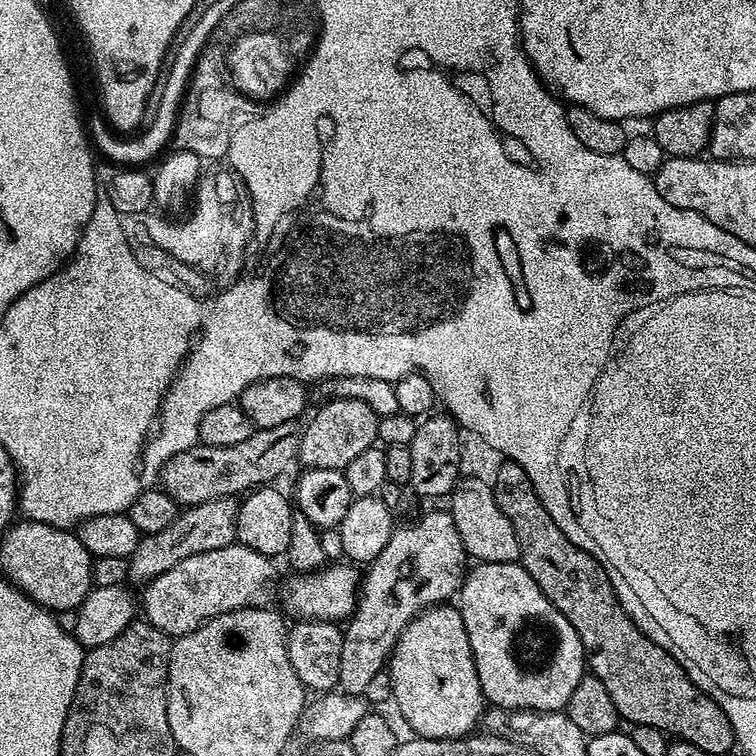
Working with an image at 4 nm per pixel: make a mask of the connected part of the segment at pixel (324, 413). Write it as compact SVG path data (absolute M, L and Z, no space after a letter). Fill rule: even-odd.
M336 396L329 404L324 404L312 416L312 421L303 425L300 434L299 463L305 469L344 469L353 458L358 458L362 450L377 443L378 417L374 410L358 398Z

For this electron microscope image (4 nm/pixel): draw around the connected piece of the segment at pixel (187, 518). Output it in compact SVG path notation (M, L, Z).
M223 496L210 502L193 504L185 507L176 515L174 522L166 526L166 530L158 530L158 534L141 535L134 554L128 557L129 581L143 585L155 579L156 576L166 573L184 558L194 554L205 553L208 550L217 550L236 540L236 510L238 504L233 497Z

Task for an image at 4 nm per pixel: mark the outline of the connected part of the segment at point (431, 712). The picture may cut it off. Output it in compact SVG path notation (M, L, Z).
M445 602L417 614L396 639L386 670L392 676L394 705L417 737L458 740L481 723L486 701L459 607Z

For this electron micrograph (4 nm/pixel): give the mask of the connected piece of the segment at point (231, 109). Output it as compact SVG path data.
M205 45L192 70L188 89L176 119L173 147L192 152L206 162L219 161L216 159L223 159L227 155L234 130L239 128L244 120L255 119L259 112L257 103L237 91L231 84L228 77L227 48L223 45Z

